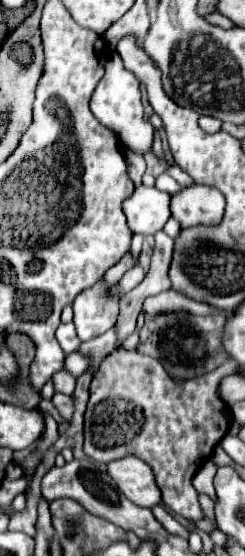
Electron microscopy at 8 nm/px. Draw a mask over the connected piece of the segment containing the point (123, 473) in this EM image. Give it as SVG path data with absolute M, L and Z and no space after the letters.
M135 456L113 460L107 464L107 474L117 484L119 492L123 492L133 504L151 508L161 502L161 492L155 484L155 476L143 460Z

